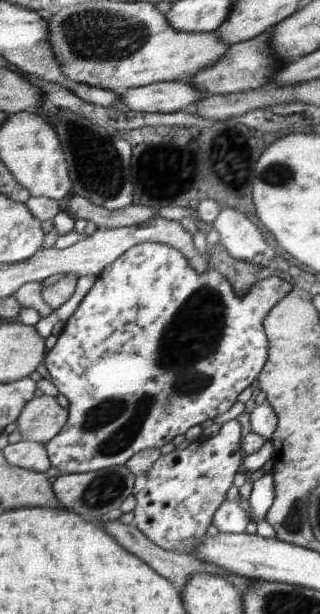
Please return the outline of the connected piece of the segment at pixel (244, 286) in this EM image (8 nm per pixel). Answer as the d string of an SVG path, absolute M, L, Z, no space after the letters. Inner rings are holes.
M216 244L213 252L216 255L206 257L210 268L214 268L222 273L237 292L250 291L250 287L252 287L254 281L264 279L264 277L272 274L270 268L264 268L264 266L260 268L258 264L248 263L246 260L238 260L227 255L227 253L220 248L219 244Z

